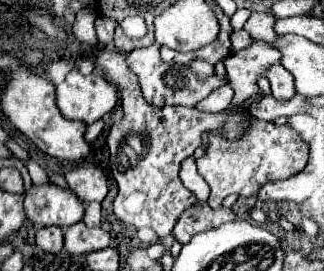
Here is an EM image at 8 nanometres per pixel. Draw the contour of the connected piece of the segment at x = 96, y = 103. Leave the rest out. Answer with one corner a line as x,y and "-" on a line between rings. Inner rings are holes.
72,69
56,87
56,105
66,119
94,123
116,107
116,87
102,73
82,75

